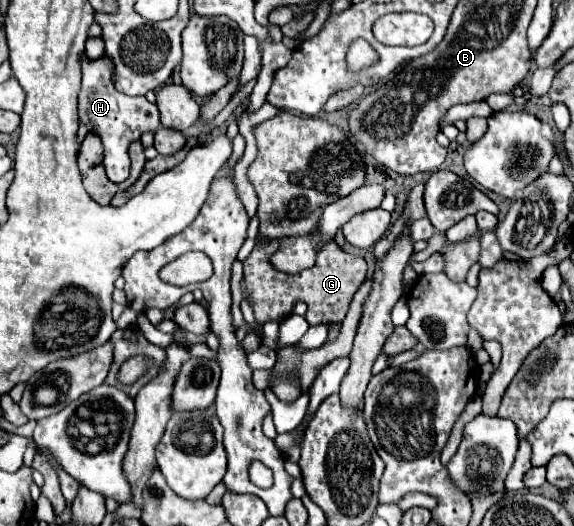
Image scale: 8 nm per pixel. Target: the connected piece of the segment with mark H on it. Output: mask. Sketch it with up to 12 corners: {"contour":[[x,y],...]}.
{"contour":[[81,57],[79,121],[103,143],[113,183],[129,177],[129,145],[157,131],[147,97],[115,89],[109,57]]}

